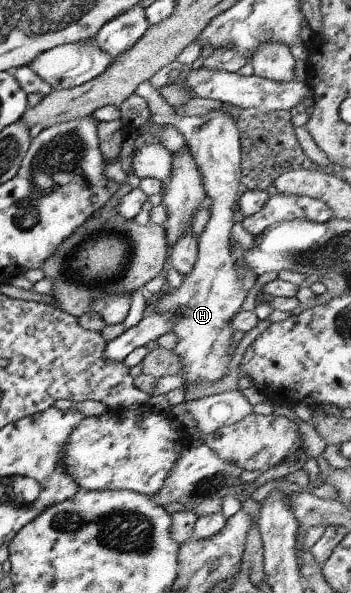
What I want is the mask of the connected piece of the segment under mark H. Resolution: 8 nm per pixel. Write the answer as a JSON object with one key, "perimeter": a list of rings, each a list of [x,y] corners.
{"perimeter":[[[149,81],[138,84],[134,94],[147,103],[153,124],[172,125],[183,135],[188,151],[200,172],[202,187],[207,196],[205,203],[210,214],[196,242],[197,252],[192,271],[182,278],[176,289],[170,289],[160,299],[152,298],[145,304],[145,312],[151,314],[167,311],[172,316],[174,325],[171,331],[178,338],[173,351],[177,351],[182,364],[182,372],[179,375],[186,380],[184,388],[200,382],[217,384],[217,381],[228,373],[227,363],[234,351],[229,339],[235,331],[228,325],[228,320],[240,310],[239,306],[246,296],[241,289],[241,280],[237,278],[234,270],[232,240],[229,235],[233,224],[232,208],[241,193],[237,186],[242,185],[243,180],[239,172],[238,130],[230,112],[221,109],[193,116],[175,114],[173,108],[160,96],[158,89],[149,85]]]}

